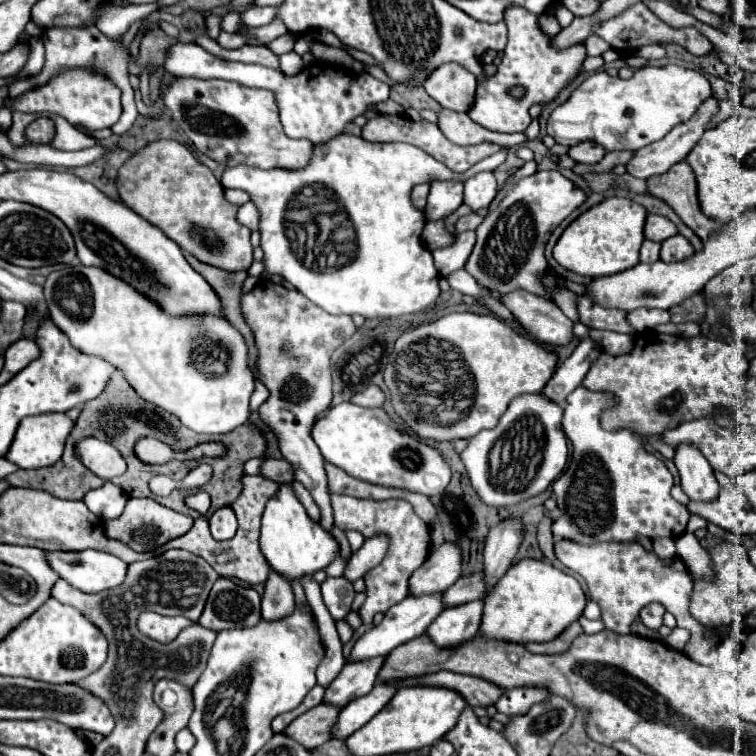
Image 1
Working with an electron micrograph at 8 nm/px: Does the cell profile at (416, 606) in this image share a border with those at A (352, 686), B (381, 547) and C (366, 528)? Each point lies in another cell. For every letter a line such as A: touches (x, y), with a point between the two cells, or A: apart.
A: touches (364, 660)
B: apart
C: touches (396, 603)

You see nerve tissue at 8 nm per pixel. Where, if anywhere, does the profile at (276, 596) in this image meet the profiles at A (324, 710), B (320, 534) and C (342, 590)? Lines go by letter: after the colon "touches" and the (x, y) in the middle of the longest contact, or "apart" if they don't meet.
A: apart
B: touches (282, 574)
C: apart

